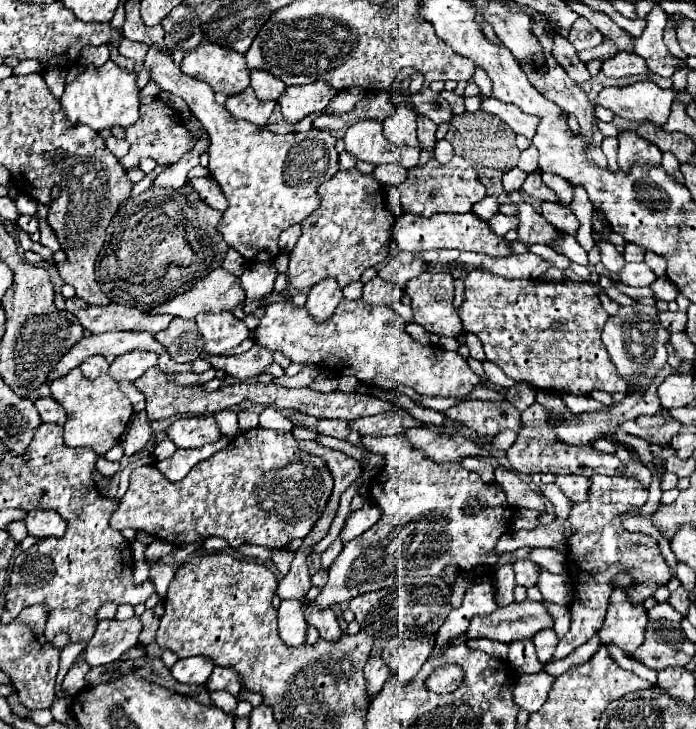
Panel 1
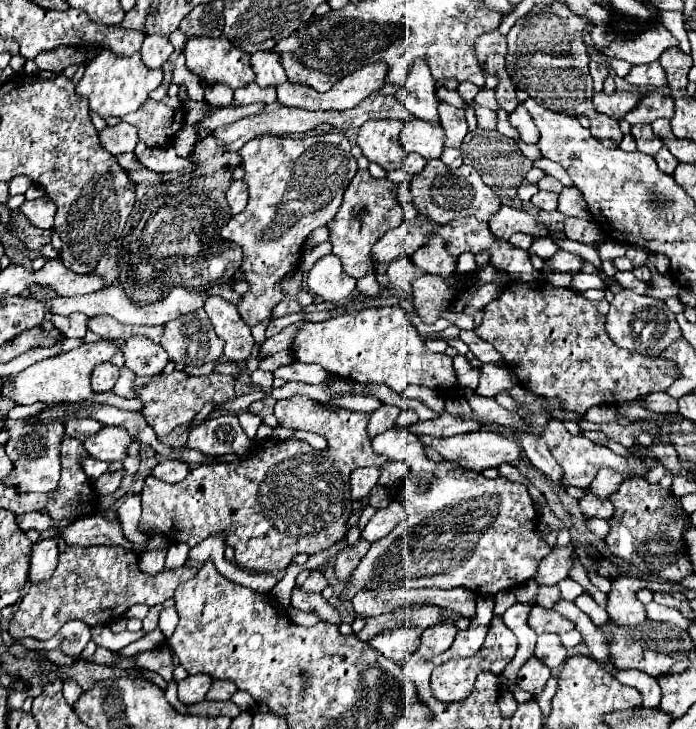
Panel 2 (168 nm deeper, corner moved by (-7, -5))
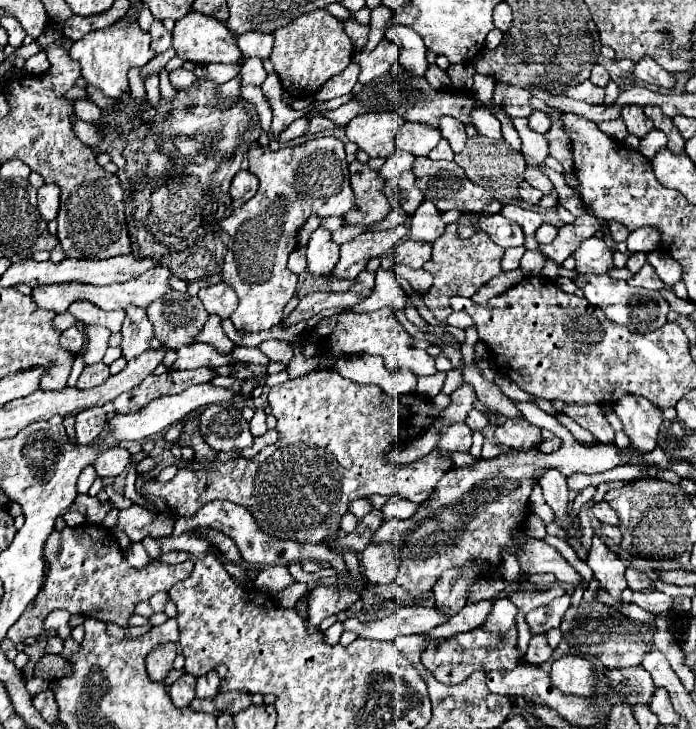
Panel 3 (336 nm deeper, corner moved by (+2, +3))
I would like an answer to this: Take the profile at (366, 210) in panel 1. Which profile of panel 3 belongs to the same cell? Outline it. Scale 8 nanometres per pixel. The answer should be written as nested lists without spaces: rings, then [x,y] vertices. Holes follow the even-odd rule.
[[[354,160],[350,164],[350,182],[356,194],[356,208],[344,216],[346,224],[376,224],[390,212],[388,200],[384,198],[384,178],[378,170]]]

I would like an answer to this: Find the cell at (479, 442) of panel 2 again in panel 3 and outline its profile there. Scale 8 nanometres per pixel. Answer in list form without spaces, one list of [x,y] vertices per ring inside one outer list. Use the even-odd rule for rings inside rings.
[[[524,418],[506,420],[500,428],[496,428],[494,436],[496,436],[496,442],[502,446],[502,452],[510,448],[530,450],[530,448],[536,448],[544,440],[542,430]]]

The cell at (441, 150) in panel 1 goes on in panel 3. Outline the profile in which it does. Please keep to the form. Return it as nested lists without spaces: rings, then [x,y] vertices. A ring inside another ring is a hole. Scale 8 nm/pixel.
[[[442,138],[442,142],[438,142],[438,146],[434,150],[430,150],[428,158],[430,160],[452,160],[454,158],[454,152],[450,150],[450,144]]]

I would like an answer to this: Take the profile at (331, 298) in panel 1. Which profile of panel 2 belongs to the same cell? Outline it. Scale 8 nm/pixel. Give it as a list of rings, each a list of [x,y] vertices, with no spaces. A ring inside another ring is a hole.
[[[333,254],[323,256],[307,274],[307,288],[311,294],[323,298],[323,302],[341,302],[355,290],[355,278],[343,272],[341,260]]]

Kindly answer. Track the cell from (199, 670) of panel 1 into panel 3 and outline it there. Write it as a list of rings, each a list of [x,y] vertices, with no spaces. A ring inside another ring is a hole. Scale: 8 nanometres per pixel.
[[[186,674],[178,682],[168,686],[168,694],[170,694],[174,706],[188,708],[190,702],[194,700],[194,688],[196,688],[196,678],[192,674]]]

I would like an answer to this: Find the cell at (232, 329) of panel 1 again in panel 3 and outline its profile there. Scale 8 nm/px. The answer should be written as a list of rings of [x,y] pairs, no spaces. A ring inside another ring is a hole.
[[[226,282],[202,288],[198,292],[198,298],[204,302],[204,306],[210,314],[218,314],[222,320],[230,318],[230,314],[238,306],[238,296],[234,294],[234,288],[228,286]]]

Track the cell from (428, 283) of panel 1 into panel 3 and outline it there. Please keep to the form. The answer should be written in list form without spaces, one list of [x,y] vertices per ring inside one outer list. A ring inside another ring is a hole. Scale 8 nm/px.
[[[394,266],[394,272],[396,272],[396,276],[402,276],[412,286],[412,290],[418,294],[426,292],[432,286],[432,274],[426,272],[424,268],[416,270],[410,266]]]

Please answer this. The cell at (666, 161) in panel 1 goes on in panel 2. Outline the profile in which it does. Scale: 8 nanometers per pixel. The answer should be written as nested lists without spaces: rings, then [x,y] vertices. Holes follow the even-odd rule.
[[[663,146],[659,150],[659,154],[655,156],[655,162],[657,162],[659,170],[663,170],[665,174],[673,174],[675,172],[675,166],[679,164],[679,160],[675,160],[675,156],[667,150],[667,146]]]

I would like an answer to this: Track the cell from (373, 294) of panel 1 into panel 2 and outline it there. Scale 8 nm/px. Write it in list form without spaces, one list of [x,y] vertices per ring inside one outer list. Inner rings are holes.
[[[403,256],[403,258],[397,258],[395,262],[389,264],[385,276],[389,278],[389,290],[395,290],[395,292],[401,292],[401,294],[411,294],[411,284],[415,278],[423,276],[425,272],[423,270],[415,270],[413,262],[409,256]]]

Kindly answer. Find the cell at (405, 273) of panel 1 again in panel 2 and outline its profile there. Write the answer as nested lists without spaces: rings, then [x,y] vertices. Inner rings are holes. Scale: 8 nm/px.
[[[433,236],[425,246],[421,246],[413,254],[413,262],[415,268],[425,270],[433,276],[451,276],[451,272],[455,272],[457,266],[457,258],[445,252],[443,240],[437,236]]]

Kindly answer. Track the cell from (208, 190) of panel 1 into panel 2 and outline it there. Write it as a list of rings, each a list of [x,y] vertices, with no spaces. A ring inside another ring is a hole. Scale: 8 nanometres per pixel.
[[[243,180],[231,182],[225,196],[227,196],[227,202],[229,202],[231,214],[239,214],[247,206],[247,186],[245,186],[245,182]]]

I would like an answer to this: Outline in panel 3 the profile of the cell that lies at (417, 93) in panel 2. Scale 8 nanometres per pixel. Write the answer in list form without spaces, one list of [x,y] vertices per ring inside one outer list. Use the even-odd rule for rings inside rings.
[[[394,26],[386,32],[386,36],[400,48],[400,64],[414,76],[424,76],[428,68],[426,46],[420,34],[414,34],[408,26]]]

